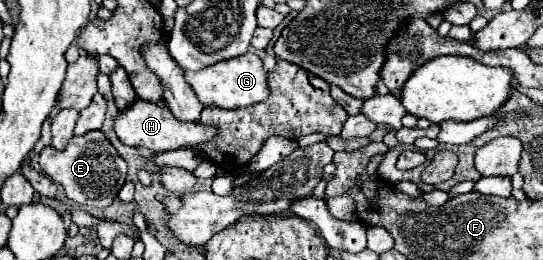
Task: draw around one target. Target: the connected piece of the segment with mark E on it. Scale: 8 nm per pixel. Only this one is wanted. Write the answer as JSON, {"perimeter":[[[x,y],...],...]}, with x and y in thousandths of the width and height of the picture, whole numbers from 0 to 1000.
{"perimeter":[[[162,504],[158,519],[133,527],[122,573],[107,581],[99,565],[81,565],[74,581],[74,642],[96,681],[103,704],[118,719],[118,742],[147,788],[166,788],[177,804],[192,804],[217,758],[221,719],[232,704],[232,619],[217,596],[206,550],[192,527],[188,504]]]}

